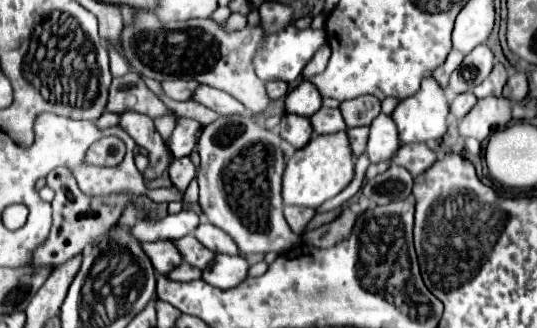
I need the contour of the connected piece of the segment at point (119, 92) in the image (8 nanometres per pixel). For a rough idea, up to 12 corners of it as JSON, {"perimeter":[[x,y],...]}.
{"perimeter":[[135,73],[113,77],[107,111],[169,113]]}

